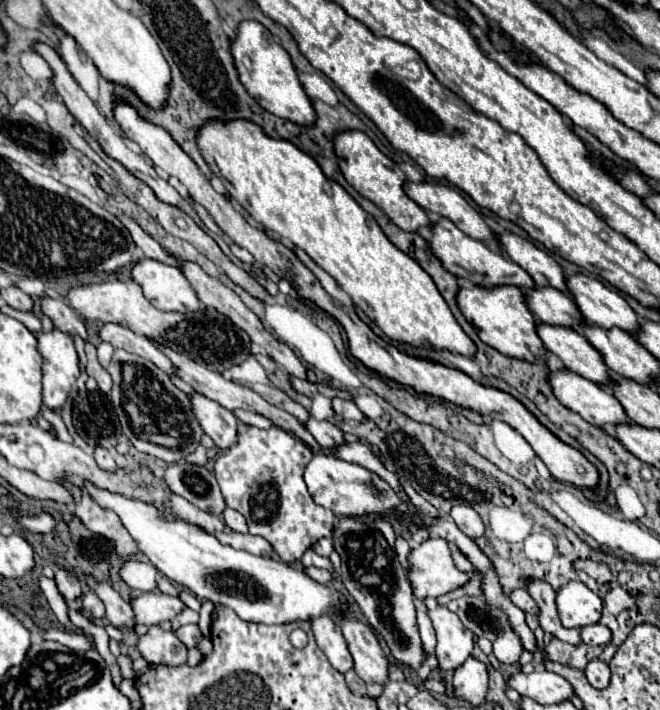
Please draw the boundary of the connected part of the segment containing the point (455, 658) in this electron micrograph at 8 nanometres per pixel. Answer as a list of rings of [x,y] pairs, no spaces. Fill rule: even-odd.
[[[436,605],[434,609],[428,609],[428,617],[432,619],[438,645],[436,645],[436,657],[440,663],[440,669],[454,671],[460,667],[472,653],[472,631],[468,631],[456,613],[452,613],[448,607]]]

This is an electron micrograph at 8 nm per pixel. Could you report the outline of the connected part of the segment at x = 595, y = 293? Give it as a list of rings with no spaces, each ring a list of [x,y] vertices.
[[[576,273],[566,275],[566,287],[588,323],[598,323],[598,327],[620,327],[628,333],[638,327],[638,315],[630,309],[624,297],[608,289],[602,281]]]

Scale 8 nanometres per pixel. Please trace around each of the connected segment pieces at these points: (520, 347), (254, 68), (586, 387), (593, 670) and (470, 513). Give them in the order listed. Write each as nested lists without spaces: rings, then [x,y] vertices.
[[[474,285],[472,289],[462,287],[456,293],[456,303],[458,303],[462,315],[468,319],[468,323],[472,323],[478,337],[486,345],[494,347],[496,351],[500,351],[508,357],[524,359],[528,363],[534,363],[534,357],[546,359],[542,341],[538,339],[538,335],[534,331],[534,315],[530,315],[530,311],[526,311],[526,307],[522,307],[522,289],[520,287],[512,287],[512,285],[498,285],[498,287]]]
[[[242,21],[238,25],[236,37],[230,41],[230,53],[240,83],[260,107],[294,123],[314,123],[314,109],[310,107],[310,99],[298,81],[294,65],[290,63],[290,55],[286,55],[286,51],[274,41],[272,33],[262,23]]]
[[[560,369],[548,373],[548,385],[554,393],[554,397],[568,407],[570,411],[580,413],[588,423],[596,427],[622,423],[626,419],[626,413],[622,407],[618,407],[618,401],[608,391],[602,391],[596,383],[584,379],[578,373]]]
[[[592,659],[592,661],[586,665],[584,673],[586,673],[590,685],[596,687],[596,689],[602,689],[602,687],[606,687],[606,685],[610,683],[610,669],[608,669],[608,665],[606,665],[604,661],[600,661],[600,659]]]
[[[456,505],[456,507],[452,507],[450,517],[460,527],[460,531],[464,531],[468,537],[476,539],[476,537],[484,535],[484,523],[482,523],[478,513],[470,505]]]

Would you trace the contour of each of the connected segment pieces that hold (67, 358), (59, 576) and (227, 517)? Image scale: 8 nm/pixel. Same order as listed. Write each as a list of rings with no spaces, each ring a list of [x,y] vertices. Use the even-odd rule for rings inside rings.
[[[54,329],[52,333],[42,333],[38,337],[38,351],[44,357],[44,379],[42,379],[42,399],[52,411],[62,411],[70,387],[76,383],[78,355],[70,335]]]
[[[64,569],[56,571],[56,575],[54,575],[54,581],[58,583],[58,589],[60,589],[60,593],[62,593],[62,595],[64,595],[68,601],[76,601],[76,599],[80,599],[80,597],[84,595],[84,589],[82,589],[82,585],[78,583],[76,575],[70,575],[70,571],[64,571]]]
[[[226,509],[224,511],[224,523],[232,529],[232,531],[238,531],[238,533],[246,533],[246,519],[242,519],[242,515],[234,509]]]

